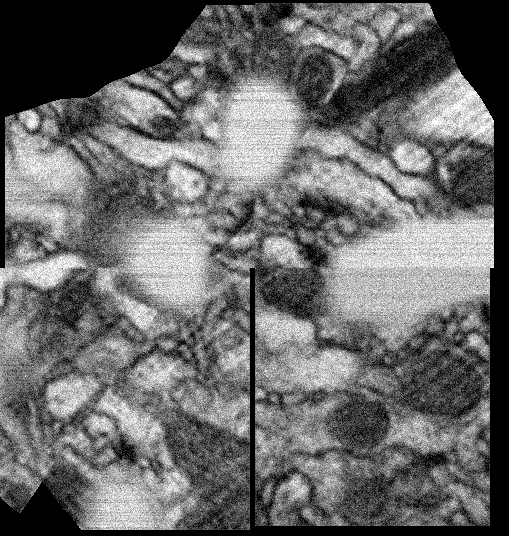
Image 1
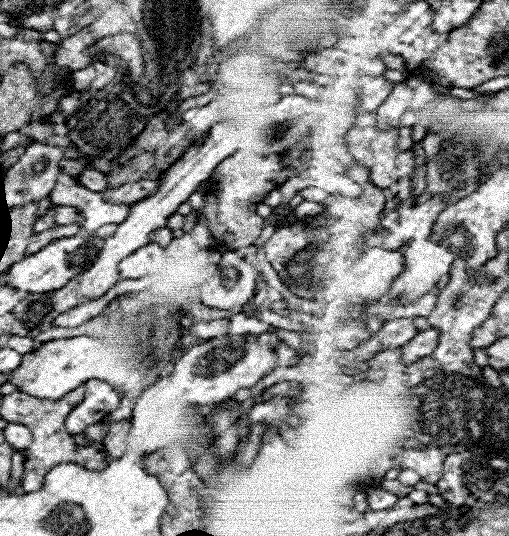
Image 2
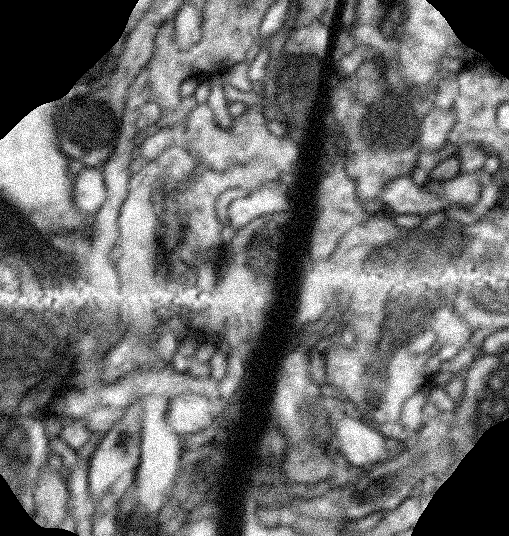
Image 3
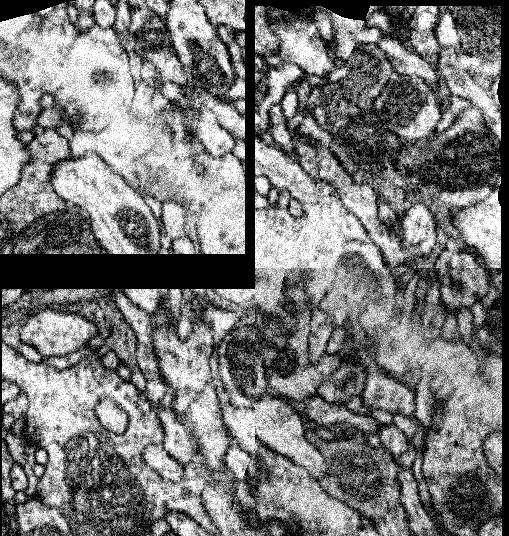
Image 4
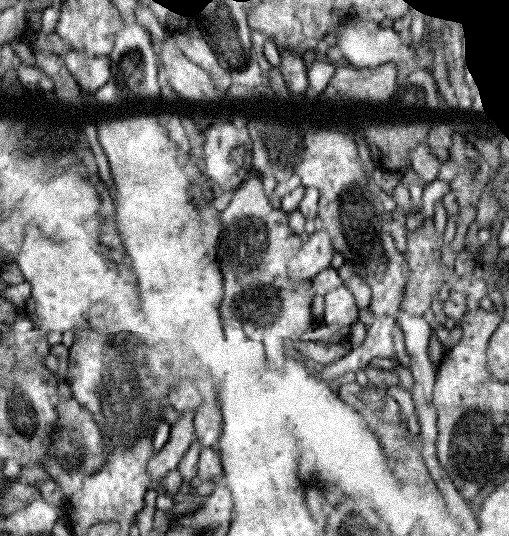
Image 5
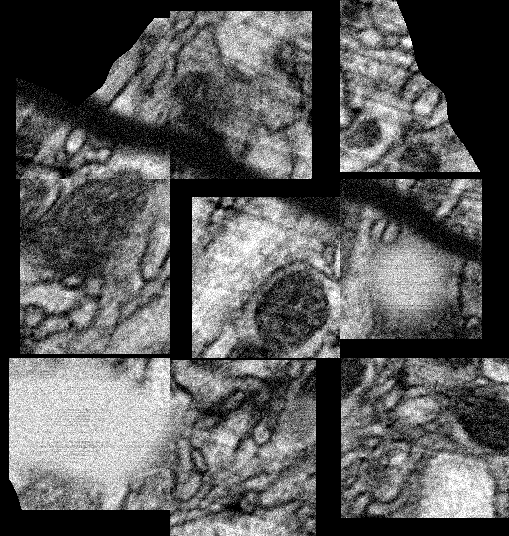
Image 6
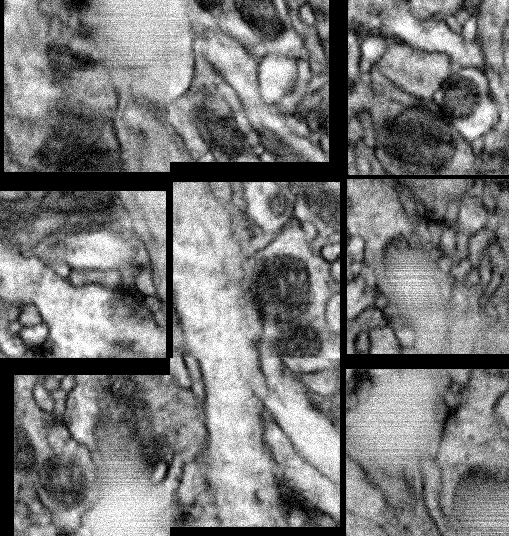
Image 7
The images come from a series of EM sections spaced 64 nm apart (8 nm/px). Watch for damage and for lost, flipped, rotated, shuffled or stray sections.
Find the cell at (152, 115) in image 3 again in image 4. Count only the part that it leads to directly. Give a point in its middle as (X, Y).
(433, 308)

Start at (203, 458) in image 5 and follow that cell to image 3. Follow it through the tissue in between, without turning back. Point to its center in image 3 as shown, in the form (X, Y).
(438, 123)

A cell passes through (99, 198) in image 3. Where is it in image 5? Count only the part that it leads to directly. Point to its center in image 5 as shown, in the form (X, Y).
(425, 164)

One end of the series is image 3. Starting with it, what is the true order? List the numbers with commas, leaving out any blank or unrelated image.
3, 1, 2, 4, 6, 7, 5

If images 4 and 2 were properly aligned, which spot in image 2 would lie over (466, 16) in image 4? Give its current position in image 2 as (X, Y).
(27, 0)

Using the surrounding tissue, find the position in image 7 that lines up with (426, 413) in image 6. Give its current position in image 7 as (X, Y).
(477, 213)

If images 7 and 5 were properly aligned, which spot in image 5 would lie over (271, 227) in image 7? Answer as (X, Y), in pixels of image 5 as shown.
(230, 185)

